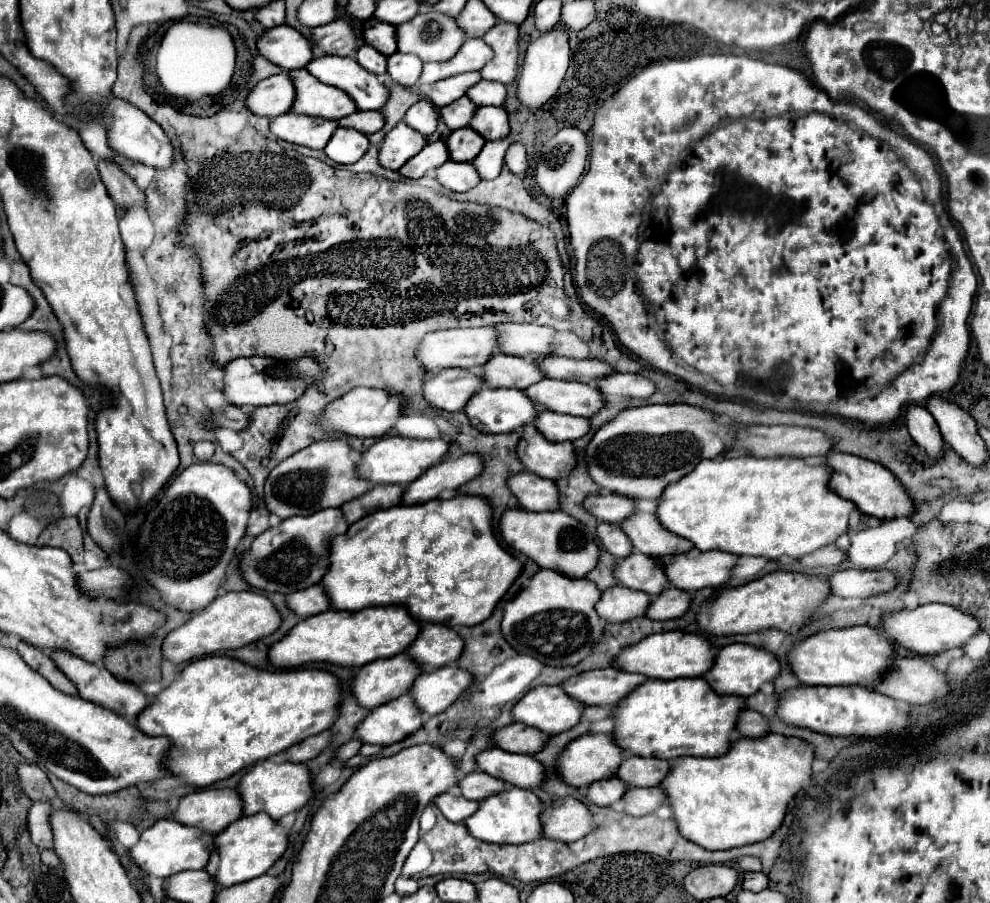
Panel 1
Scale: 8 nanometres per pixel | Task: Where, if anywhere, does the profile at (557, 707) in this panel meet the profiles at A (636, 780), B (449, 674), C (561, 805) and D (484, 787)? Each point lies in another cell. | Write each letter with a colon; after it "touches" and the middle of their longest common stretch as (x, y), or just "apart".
A: apart
B: apart
C: apart
D: apart

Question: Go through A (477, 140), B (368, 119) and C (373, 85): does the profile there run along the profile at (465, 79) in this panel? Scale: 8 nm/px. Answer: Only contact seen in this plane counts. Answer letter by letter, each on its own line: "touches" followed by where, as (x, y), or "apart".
A: apart
B: apart
C: apart

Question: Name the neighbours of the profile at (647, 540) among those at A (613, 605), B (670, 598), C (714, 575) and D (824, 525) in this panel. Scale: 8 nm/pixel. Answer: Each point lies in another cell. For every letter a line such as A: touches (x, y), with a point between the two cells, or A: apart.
A: apart
B: apart
C: touches (675, 553)
D: touches (669, 530)

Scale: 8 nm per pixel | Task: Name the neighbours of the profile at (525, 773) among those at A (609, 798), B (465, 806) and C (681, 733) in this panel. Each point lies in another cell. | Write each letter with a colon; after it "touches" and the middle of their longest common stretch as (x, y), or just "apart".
A: apart
B: apart
C: apart

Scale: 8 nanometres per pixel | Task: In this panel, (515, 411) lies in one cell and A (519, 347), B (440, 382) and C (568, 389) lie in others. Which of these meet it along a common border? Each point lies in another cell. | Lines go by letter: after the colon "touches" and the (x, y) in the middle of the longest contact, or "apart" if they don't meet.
A: apart
B: touches (471, 397)
C: touches (531, 399)

